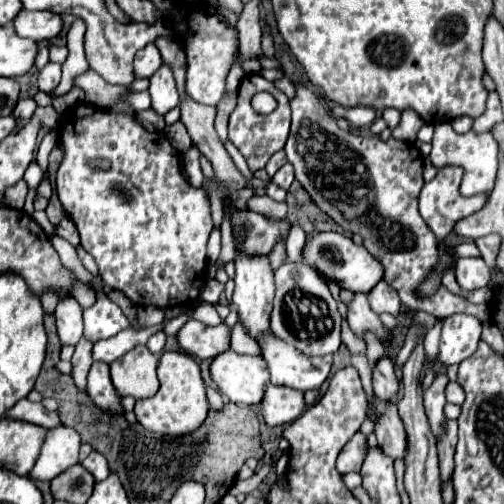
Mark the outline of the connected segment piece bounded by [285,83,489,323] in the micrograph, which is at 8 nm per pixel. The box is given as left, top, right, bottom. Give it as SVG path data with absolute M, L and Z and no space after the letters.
M295 83L295 97L289 101L291 111L293 111L293 121L291 121L291 133L285 145L285 153L289 163L295 167L295 179L307 189L311 199L319 205L323 213L327 213L337 225L341 225L345 231L359 233L363 239L365 249L381 259L385 267L385 281L397 289L401 301L413 309L413 311L427 311L435 315L437 319L445 319L453 313L465 313L477 317L481 323L489 319L489 309L487 305L473 305L461 295L451 293L445 289L445 285L439 285L435 295L417 295L419 287L427 281L427 277L435 271L439 251L435 243L435 235L423 221L419 209L417 209L417 197L423 187L423 155L415 147L415 143L407 141L397 141L397 139L387 139L381 141L377 137L359 137L349 131L343 131L335 125L335 117L331 117L325 107L319 103L319 97L303 87L301 83Z

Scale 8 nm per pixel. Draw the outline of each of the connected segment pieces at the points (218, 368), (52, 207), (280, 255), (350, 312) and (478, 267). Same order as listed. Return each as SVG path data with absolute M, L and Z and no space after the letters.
M227 349L219 353L211 361L211 379L217 385L217 389L237 405L259 405L261 395L265 393L265 387L269 383L269 371L263 357L251 357L251 355L239 355L233 349Z
M53 189L53 195L51 195L51 199L49 199L47 217L49 217L49 221L51 221L51 223L59 223L59 221L65 217L65 209L61 207L61 203L59 203L59 199L57 199L55 189Z
M279 239L277 245L273 247L271 255L269 255L269 263L271 263L273 269L279 269L279 267L285 263L285 259L287 259L287 253L285 253L285 239Z
M355 293L353 299L347 303L347 321L357 337L361 337L367 329L377 333L377 337L385 335L385 327L381 325L379 315L373 313L373 309L369 307L369 299L365 293Z
M459 257L455 265L455 277L461 291L467 293L477 287L487 287L491 273L481 257L467 257L467 259Z

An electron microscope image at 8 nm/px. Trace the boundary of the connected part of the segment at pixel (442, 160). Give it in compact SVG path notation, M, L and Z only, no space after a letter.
M449 123L435 125L435 135L433 135L433 149L431 149L431 161L435 167L443 165L461 165L465 169L463 181L461 181L461 195L471 197L477 193L491 193L495 175L497 175L497 141L493 139L491 133L455 133Z

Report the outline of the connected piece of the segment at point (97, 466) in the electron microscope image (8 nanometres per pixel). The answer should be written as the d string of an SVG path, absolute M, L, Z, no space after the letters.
M91 451L89 457L85 461L81 461L81 465L95 477L95 481L105 481L109 477L109 467L105 457L101 457L101 453Z

